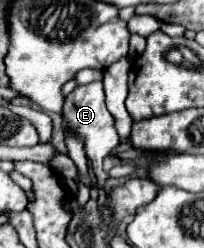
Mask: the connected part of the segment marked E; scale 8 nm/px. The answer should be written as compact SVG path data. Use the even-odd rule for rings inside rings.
M93 81L89 85L75 87L73 93L65 97L65 105L63 105L61 117L63 117L63 123L65 123L65 131L83 141L85 153L91 159L91 167L93 167L93 173L95 173L95 179L97 179L99 185L103 185L110 177L121 177L122 174L128 173L130 168L134 170L134 166L130 165L116 166L107 173L101 169L101 161L109 155L109 151L113 147L119 145L119 135L117 135L117 129L115 129L115 119L107 111L105 93L103 93L103 83L101 81Z

